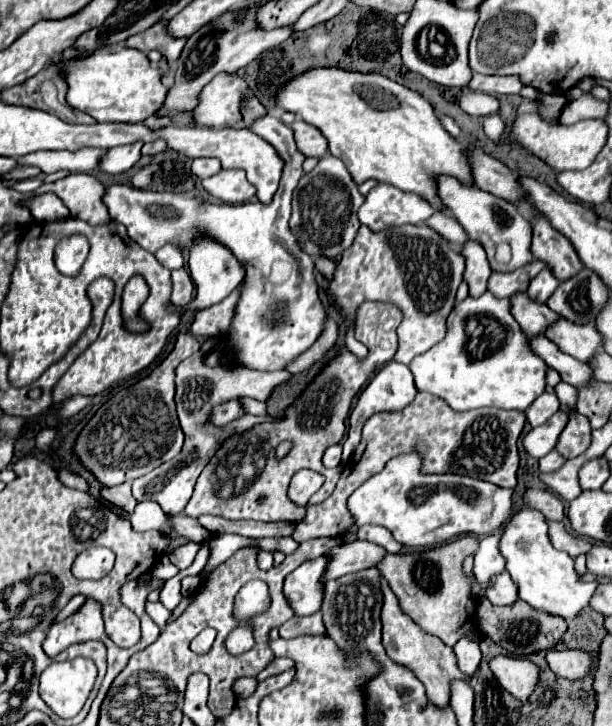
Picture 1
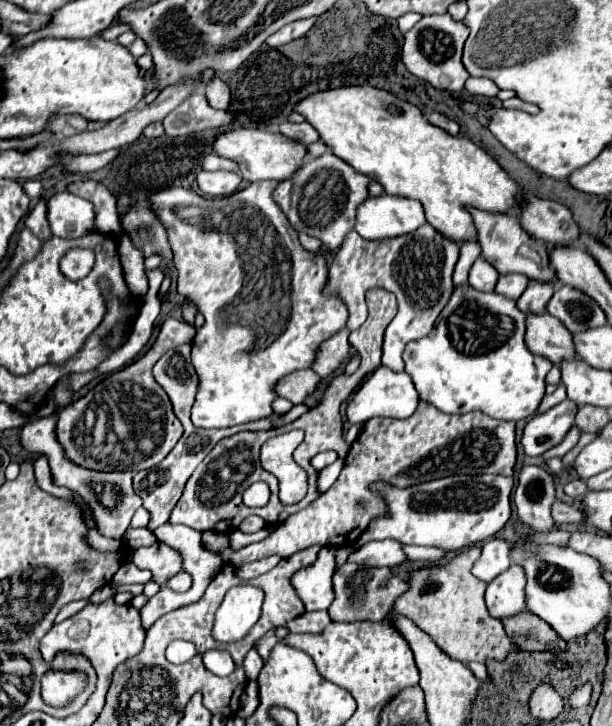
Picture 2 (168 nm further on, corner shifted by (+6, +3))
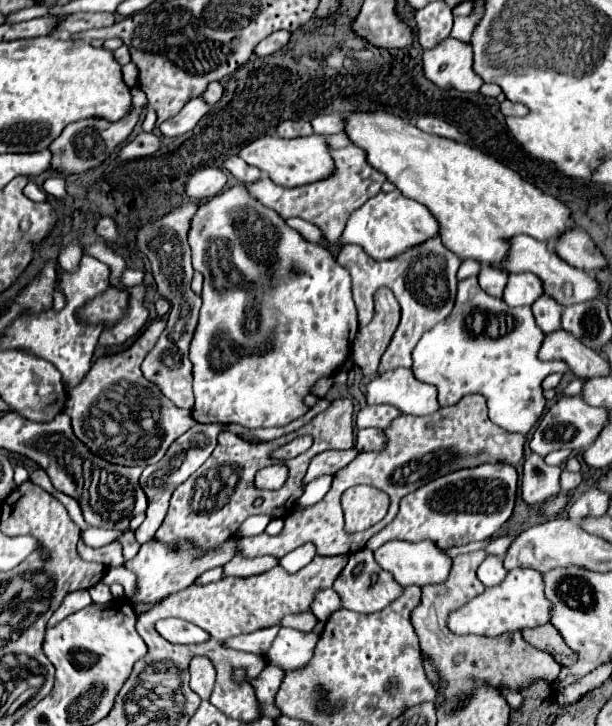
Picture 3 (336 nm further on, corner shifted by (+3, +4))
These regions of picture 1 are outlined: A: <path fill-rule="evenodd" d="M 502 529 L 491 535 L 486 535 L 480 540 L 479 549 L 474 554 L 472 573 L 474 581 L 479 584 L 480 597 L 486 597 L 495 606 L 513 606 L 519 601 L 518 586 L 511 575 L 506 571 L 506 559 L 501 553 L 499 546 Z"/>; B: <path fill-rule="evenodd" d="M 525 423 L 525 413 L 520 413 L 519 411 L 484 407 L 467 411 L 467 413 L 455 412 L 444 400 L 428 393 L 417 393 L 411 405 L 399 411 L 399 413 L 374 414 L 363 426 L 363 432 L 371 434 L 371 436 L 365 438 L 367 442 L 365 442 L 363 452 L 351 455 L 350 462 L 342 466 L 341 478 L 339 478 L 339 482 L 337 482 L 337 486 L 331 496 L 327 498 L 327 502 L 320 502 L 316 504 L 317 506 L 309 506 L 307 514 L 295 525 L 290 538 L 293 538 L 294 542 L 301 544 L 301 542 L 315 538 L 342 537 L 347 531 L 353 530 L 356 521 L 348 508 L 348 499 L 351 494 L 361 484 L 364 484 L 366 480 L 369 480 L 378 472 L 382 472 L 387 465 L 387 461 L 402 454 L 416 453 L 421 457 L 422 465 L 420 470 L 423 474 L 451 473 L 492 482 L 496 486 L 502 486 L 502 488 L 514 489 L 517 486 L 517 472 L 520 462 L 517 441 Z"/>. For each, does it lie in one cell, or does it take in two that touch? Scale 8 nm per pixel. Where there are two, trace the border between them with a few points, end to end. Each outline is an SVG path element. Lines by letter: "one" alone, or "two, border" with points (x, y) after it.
A: two, border (505, 571), (495, 575), (489, 581), (489, 585), (483, 594), (484, 596)
B: one

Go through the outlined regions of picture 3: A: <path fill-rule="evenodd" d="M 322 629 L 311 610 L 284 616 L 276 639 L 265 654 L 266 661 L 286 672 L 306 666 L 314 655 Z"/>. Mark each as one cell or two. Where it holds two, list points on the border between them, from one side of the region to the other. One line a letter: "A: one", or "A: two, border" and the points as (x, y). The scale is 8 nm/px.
A: two, border (319, 624), (309, 632), (284, 625), (281, 626)

